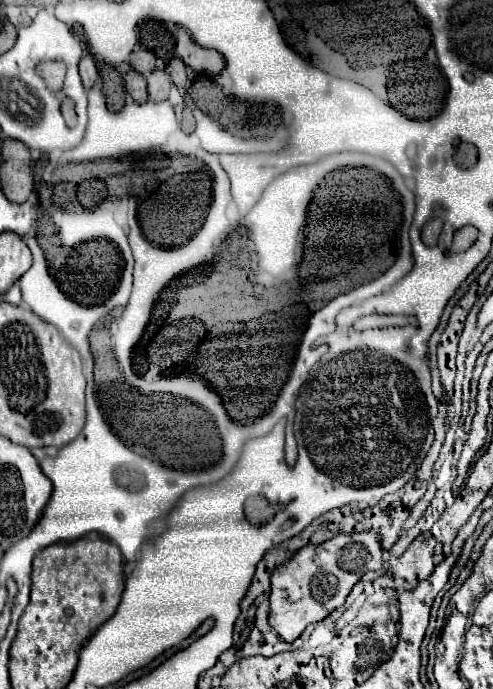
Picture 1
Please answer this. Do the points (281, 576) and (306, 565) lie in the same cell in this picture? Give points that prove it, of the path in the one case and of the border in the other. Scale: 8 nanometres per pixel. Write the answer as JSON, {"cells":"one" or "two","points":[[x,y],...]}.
{"cells":"one","points":[[295,571]]}

